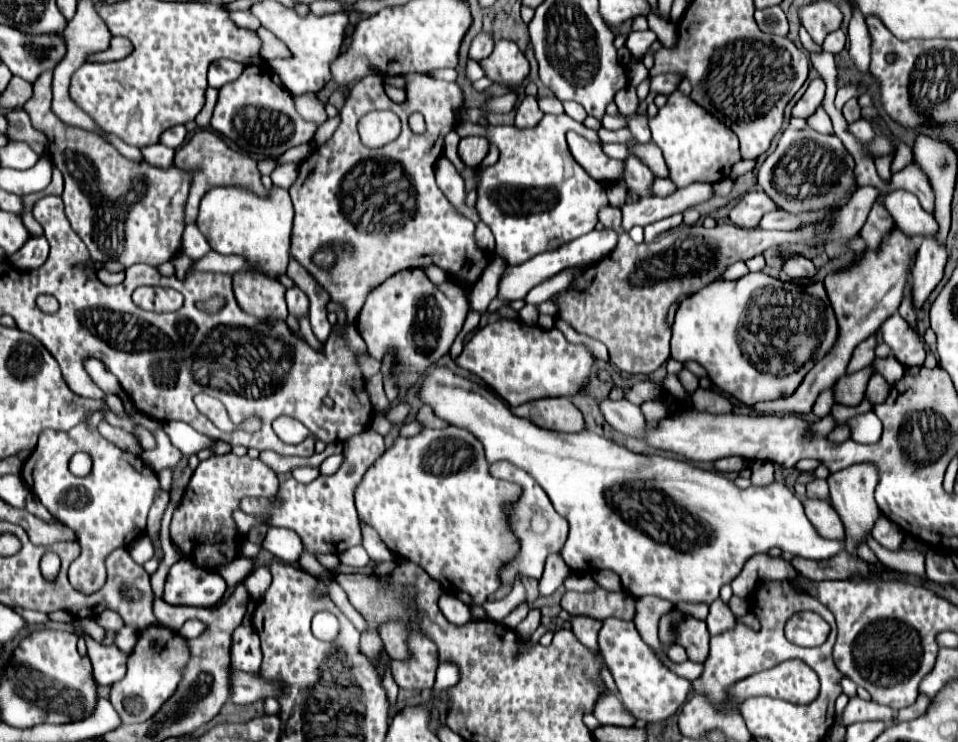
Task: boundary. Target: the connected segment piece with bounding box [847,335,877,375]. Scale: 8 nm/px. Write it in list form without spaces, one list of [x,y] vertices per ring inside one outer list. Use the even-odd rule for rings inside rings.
[[[873,335],[871,339],[865,339],[863,343],[859,343],[855,347],[855,351],[851,355],[851,361],[847,365],[847,375],[855,373],[855,371],[859,371],[863,367],[867,367],[875,359],[875,345],[877,345],[877,341],[875,341],[875,335]]]

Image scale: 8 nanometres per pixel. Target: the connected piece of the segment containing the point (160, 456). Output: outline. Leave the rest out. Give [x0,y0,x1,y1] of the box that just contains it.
[141,427,182,473]

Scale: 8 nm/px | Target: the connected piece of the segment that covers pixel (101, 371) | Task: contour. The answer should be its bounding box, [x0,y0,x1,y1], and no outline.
[85,357,119,393]

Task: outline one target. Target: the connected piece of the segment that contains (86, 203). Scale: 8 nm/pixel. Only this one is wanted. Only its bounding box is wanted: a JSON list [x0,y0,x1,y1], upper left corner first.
[23,69,191,267]

